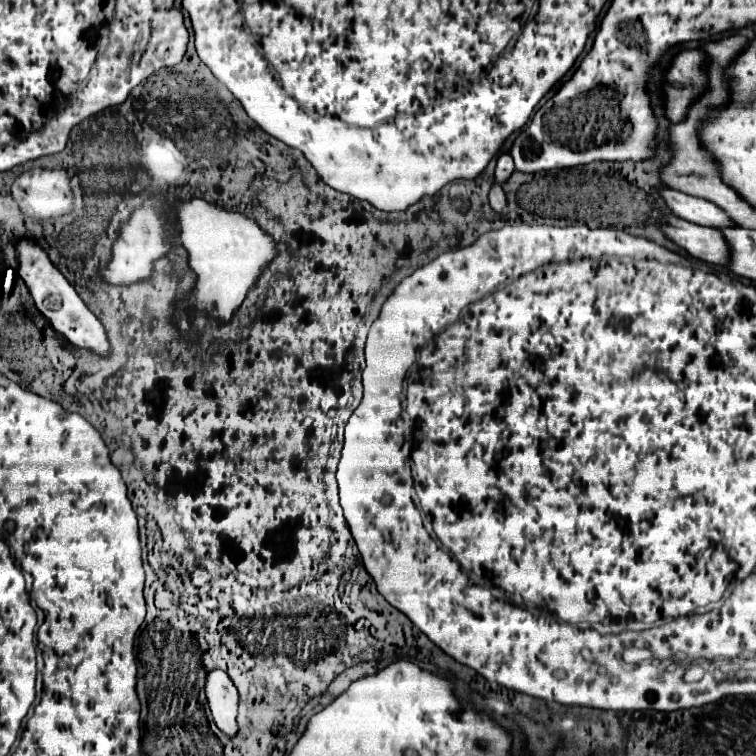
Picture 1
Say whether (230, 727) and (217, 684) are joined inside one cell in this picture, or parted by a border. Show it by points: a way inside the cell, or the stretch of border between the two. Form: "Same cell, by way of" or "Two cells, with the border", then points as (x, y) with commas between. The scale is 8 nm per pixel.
Same cell, by way of (221, 706)

